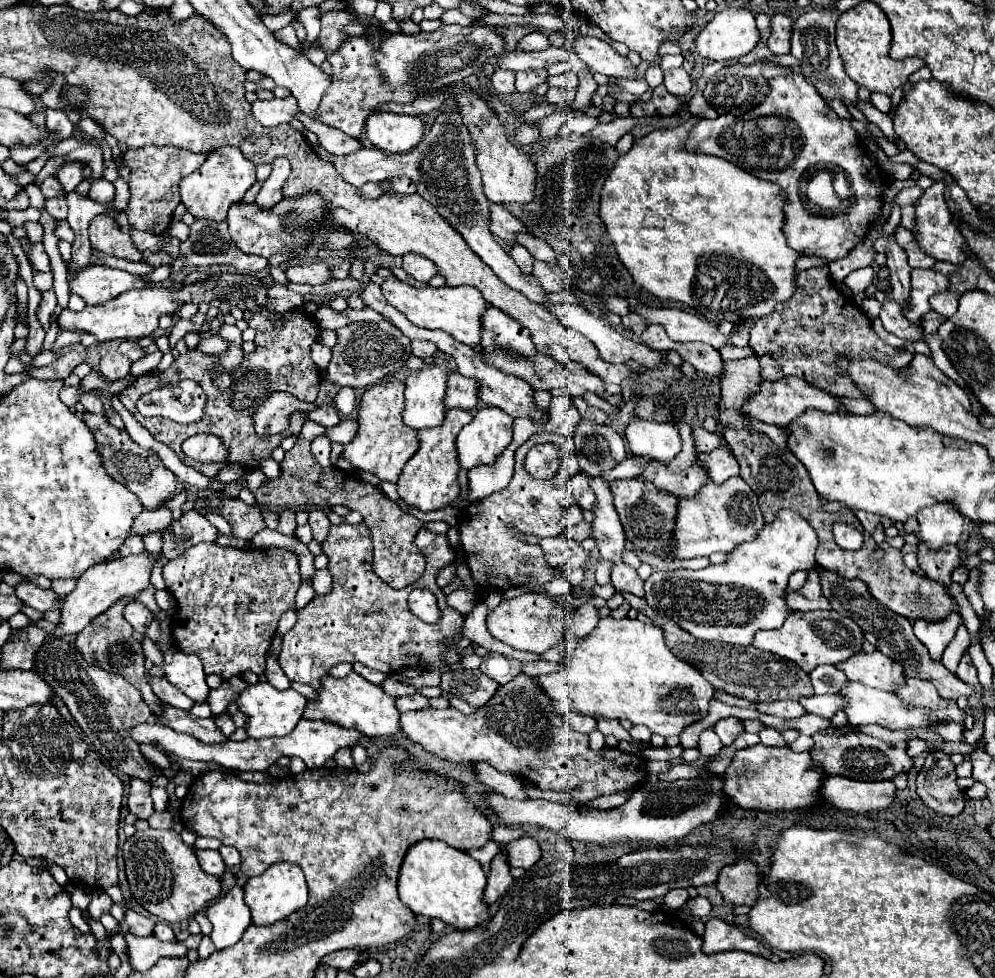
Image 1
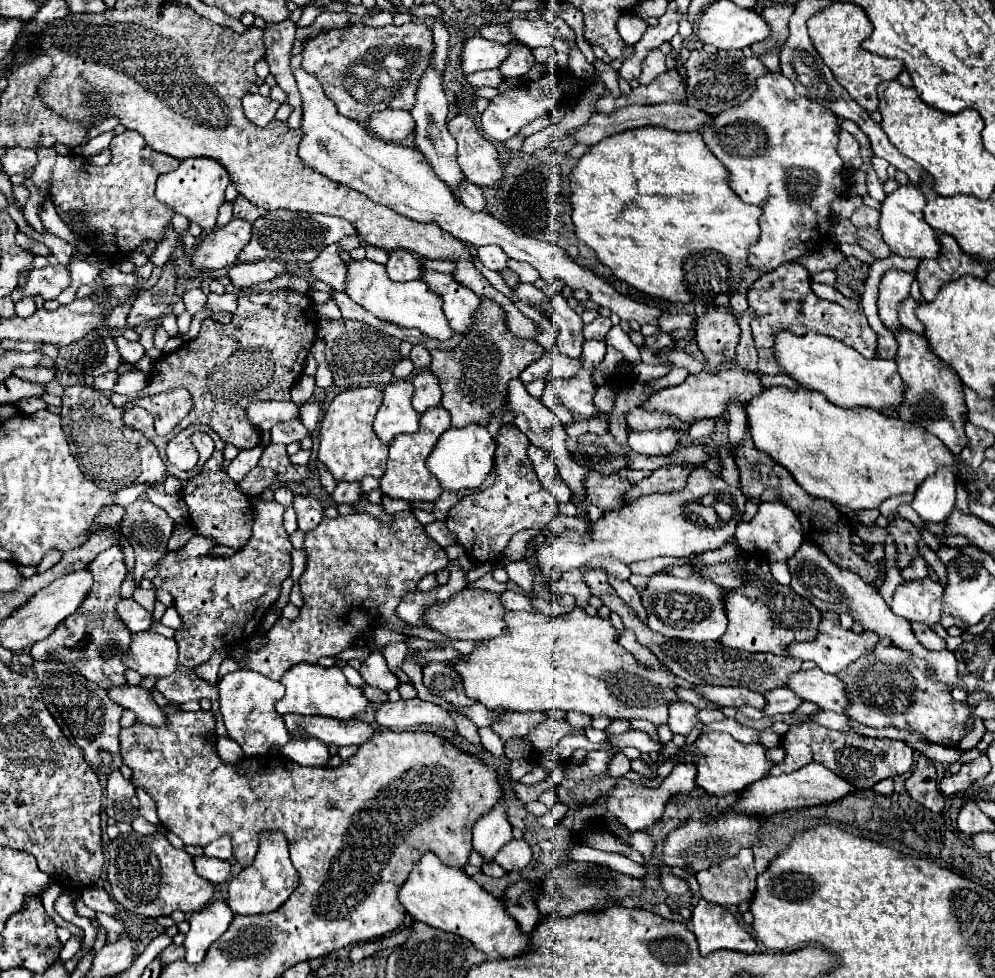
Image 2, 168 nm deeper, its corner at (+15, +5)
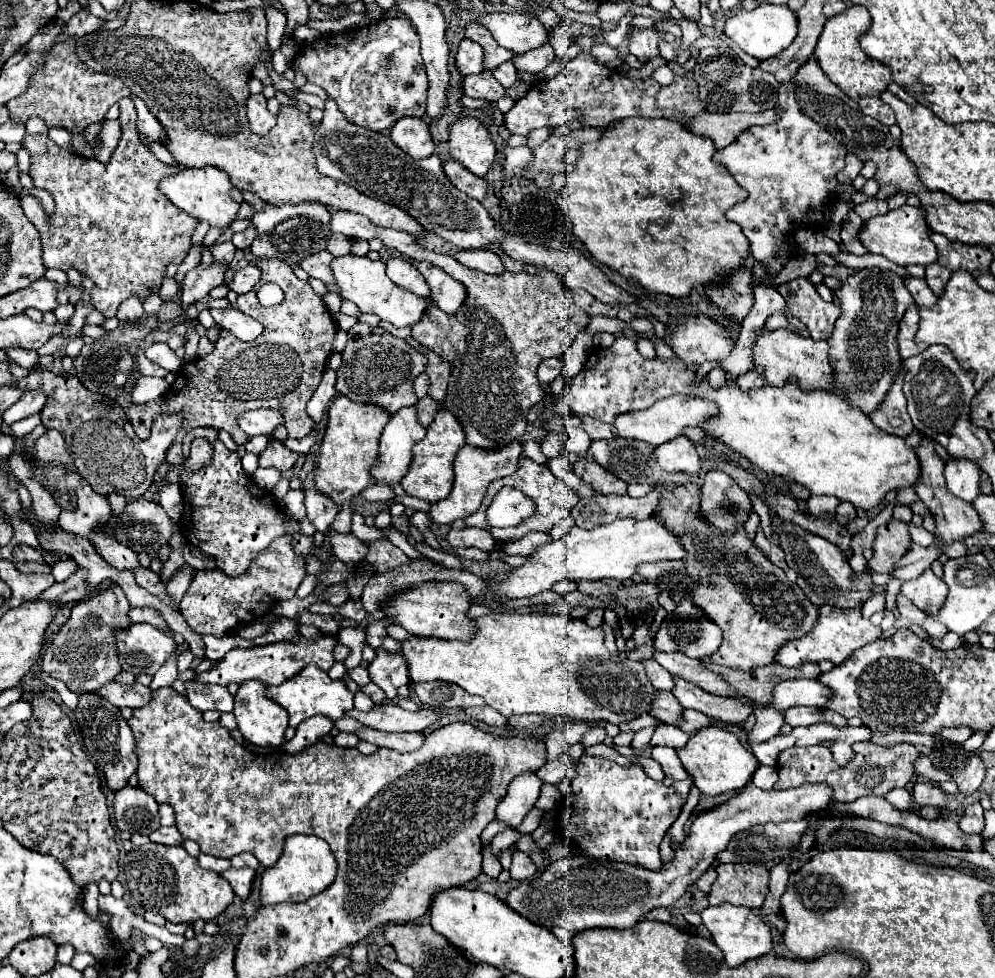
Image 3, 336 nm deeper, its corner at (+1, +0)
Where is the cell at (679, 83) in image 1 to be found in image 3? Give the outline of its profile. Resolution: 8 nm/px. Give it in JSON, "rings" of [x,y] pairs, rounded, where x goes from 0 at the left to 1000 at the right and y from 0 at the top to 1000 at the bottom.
{"rings":[[[633,30],[633,43],[631,43],[631,51],[633,55],[637,55],[643,63],[653,63],[657,59],[663,57],[661,53],[661,41],[675,43],[678,38],[675,34],[665,34],[661,37],[661,33],[656,30]]]}

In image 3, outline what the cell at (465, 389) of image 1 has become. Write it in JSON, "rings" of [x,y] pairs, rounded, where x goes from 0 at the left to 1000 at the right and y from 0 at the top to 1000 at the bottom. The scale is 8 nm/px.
{"rings":[[[426,405],[424,409],[418,411],[418,417],[420,417],[420,429],[424,431],[424,436],[430,436],[436,429],[438,421],[444,417],[444,411],[436,409],[434,405]]]}

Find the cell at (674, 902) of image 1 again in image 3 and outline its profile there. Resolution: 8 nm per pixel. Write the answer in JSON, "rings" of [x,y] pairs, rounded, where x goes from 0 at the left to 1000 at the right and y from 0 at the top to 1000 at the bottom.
{"rings":[[[712,888],[710,894],[706,894],[706,896],[697,902],[697,906],[699,906],[702,910],[706,910],[708,914],[712,914],[712,912],[714,912],[714,906],[716,906],[716,902],[718,902],[718,898],[720,898],[720,890],[718,890],[718,888]]]}

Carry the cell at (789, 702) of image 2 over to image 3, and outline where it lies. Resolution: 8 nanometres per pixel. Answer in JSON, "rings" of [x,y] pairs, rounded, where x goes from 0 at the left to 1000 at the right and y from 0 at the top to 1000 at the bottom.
{"rings":[[[778,722],[760,724],[760,740],[752,753],[752,759],[770,759],[780,753],[788,740],[788,726]]]}

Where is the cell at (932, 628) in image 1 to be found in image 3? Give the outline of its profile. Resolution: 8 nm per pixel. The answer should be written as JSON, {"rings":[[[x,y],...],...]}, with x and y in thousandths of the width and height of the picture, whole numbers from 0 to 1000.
{"rings":[[[931,583],[921,593],[907,595],[907,609],[911,609],[919,620],[923,620],[929,628],[943,628],[953,609],[953,599],[949,593],[941,591],[937,583]]]}

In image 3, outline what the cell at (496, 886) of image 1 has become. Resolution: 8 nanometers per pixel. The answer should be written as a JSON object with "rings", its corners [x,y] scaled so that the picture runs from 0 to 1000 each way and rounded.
{"rings":[[[523,791],[519,800],[511,804],[509,816],[498,826],[498,838],[511,843],[513,847],[519,847],[525,843],[527,834],[537,826],[537,820],[541,818],[545,798],[541,798],[539,791]]]}

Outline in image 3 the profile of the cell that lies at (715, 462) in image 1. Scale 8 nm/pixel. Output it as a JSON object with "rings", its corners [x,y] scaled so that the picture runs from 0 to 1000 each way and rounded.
{"rings":[[[655,501],[645,509],[633,507],[603,507],[597,505],[593,509],[583,509],[583,513],[575,521],[575,530],[583,540],[597,540],[601,536],[615,534],[617,530],[635,528],[639,532],[651,530],[663,515],[665,505]]]}

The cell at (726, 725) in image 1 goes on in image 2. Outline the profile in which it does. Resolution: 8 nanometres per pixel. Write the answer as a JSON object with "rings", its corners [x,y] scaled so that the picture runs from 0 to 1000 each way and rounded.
{"rings":[[[677,717],[675,721],[671,721],[671,743],[675,749],[683,749],[683,752],[691,752],[693,745],[702,739],[699,737],[699,727],[697,721],[687,719],[687,717]]]}

